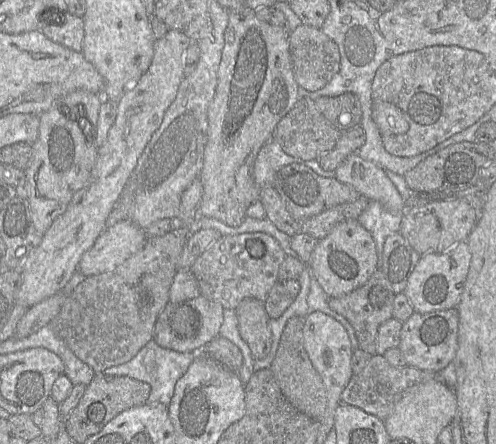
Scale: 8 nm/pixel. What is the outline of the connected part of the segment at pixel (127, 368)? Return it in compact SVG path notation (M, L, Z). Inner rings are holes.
M152 339L130 361L108 368L101 374L106 376L128 376L146 382L151 386L151 393L147 400L147 404L152 405L154 402L159 402L168 407L174 395L177 381L186 373L195 357L196 353L181 353L175 350L162 348Z

